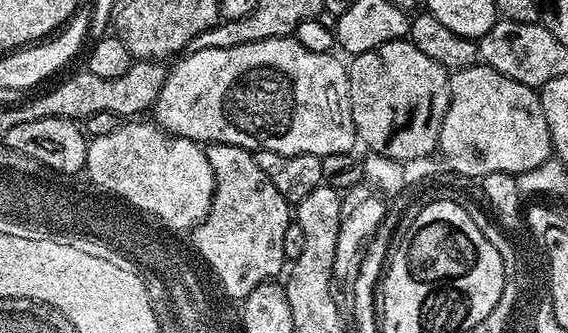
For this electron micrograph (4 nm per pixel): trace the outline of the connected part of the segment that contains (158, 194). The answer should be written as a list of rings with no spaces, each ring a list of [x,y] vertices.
[[[126,122],[120,128],[103,137],[93,138],[86,146],[85,175],[89,183],[97,182],[121,192],[135,204],[141,204],[143,208],[150,208],[159,216],[170,220],[170,225],[181,225],[185,230],[193,229],[202,223],[208,214],[214,197],[214,175],[212,166],[208,166],[206,149],[197,140],[189,140],[183,136],[172,136],[169,132],[163,132],[157,123],[138,124],[142,122]]]

